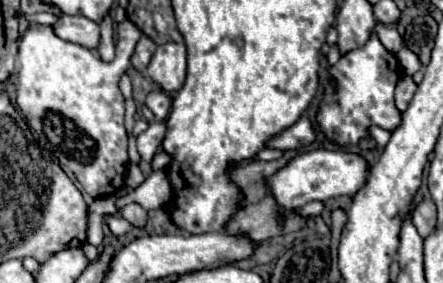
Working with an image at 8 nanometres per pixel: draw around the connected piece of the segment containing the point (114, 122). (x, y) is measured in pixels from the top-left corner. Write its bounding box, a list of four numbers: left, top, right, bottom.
[16,21,142,197]

